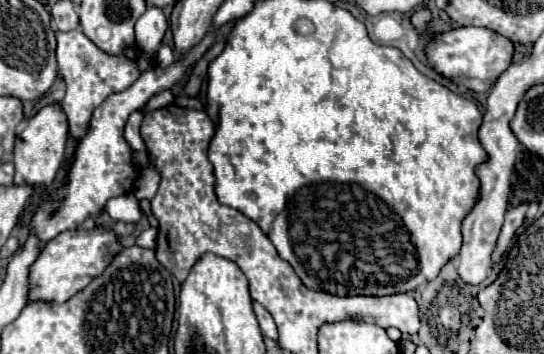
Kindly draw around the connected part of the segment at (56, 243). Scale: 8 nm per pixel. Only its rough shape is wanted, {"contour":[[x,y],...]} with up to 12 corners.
{"contour":[[107,228],[61,232],[31,264],[29,302],[67,302],[121,250]]}

